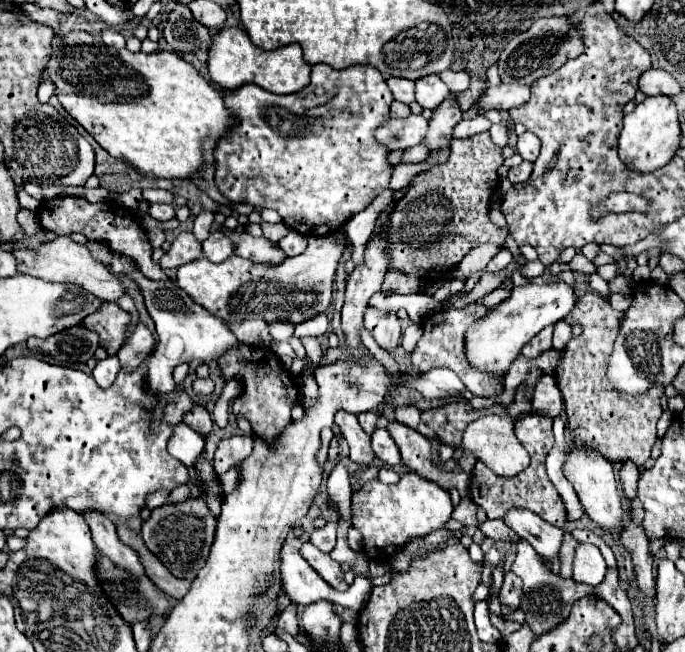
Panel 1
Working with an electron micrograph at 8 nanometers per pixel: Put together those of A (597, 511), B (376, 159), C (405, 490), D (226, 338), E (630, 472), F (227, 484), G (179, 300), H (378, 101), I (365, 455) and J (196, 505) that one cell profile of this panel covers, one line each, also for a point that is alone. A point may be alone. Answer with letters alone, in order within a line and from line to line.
A
B H
C
D G
E
F
I
J

